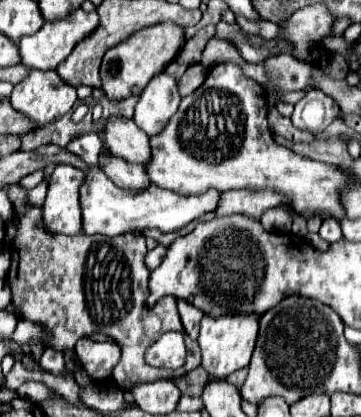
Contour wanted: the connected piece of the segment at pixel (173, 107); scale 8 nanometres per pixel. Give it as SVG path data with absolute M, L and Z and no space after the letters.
M162 72L154 76L150 84L144 88L134 112L134 122L148 136L154 136L164 130L166 122L178 110L178 104L180 104L178 80Z

